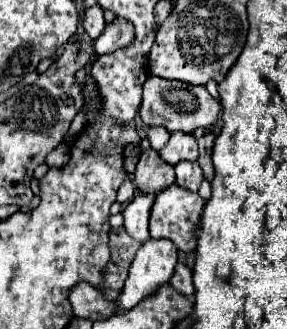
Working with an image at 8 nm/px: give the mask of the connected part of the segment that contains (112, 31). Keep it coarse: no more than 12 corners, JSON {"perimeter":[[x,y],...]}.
{"perimeter":[[117,16],[95,40],[95,54],[131,44],[131,22]]}

